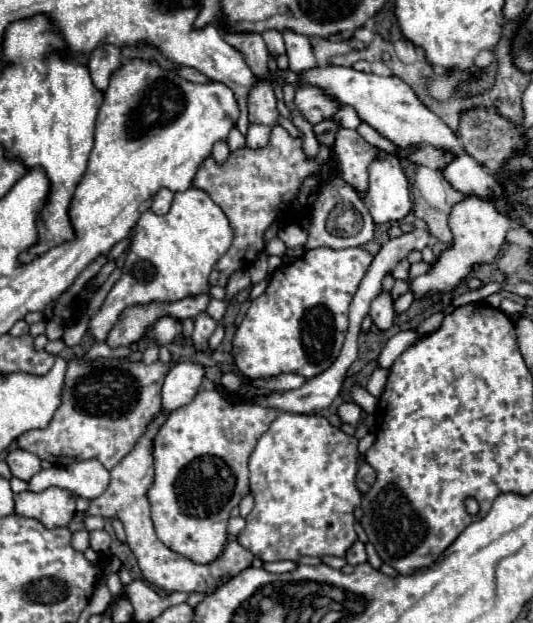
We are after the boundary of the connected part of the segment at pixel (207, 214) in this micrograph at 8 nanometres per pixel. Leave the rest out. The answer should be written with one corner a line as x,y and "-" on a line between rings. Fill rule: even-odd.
188,188
174,194
168,214
158,216
146,210
132,230
130,254
122,266
122,276
108,292
102,308
90,318
88,334
94,342
106,342
108,332
120,320
128,306
144,306
152,302
176,302
190,294
210,290
208,278
214,264
232,244
232,228
224,212
200,188

